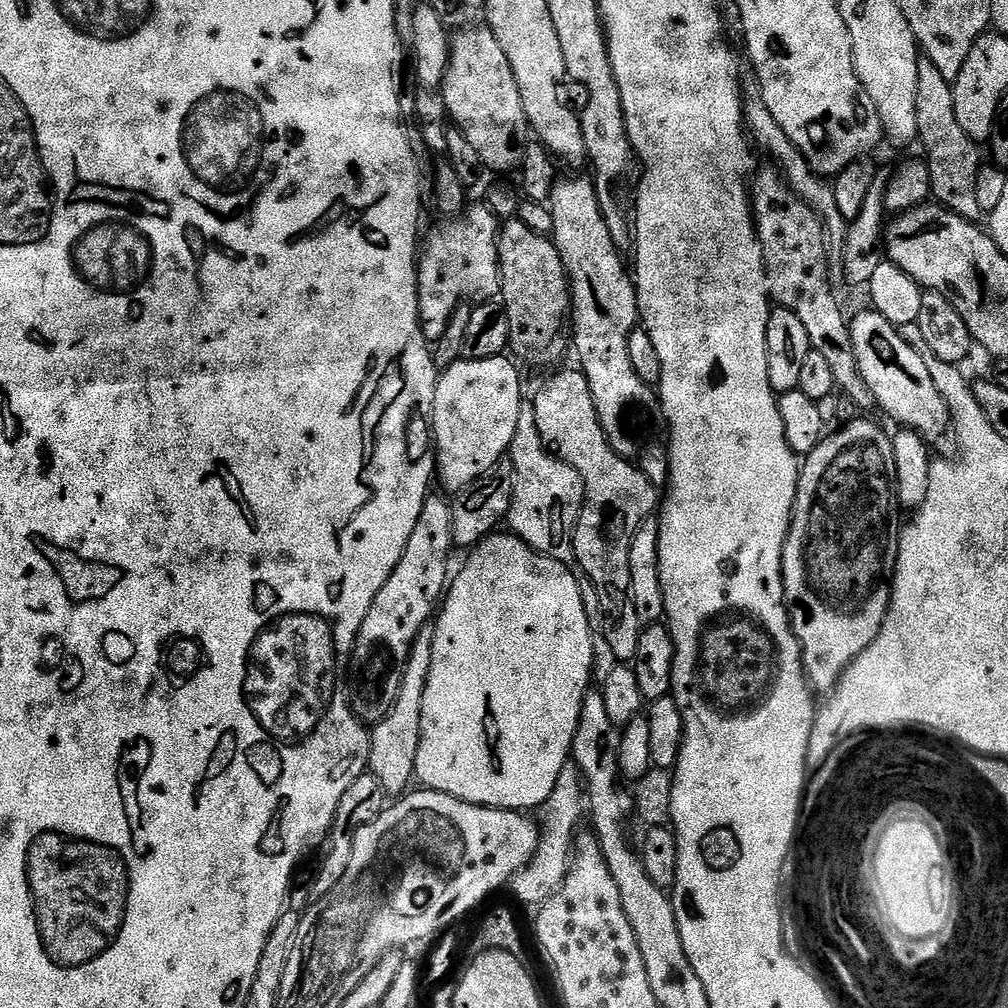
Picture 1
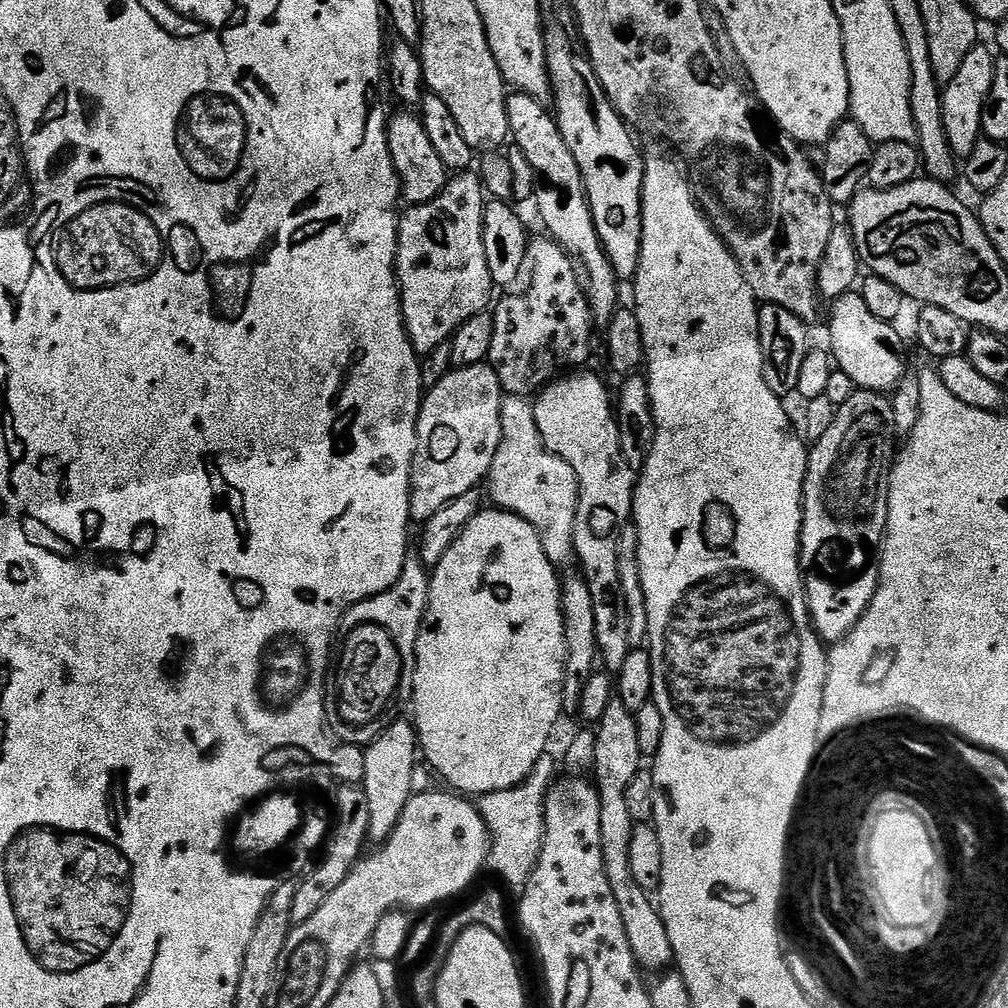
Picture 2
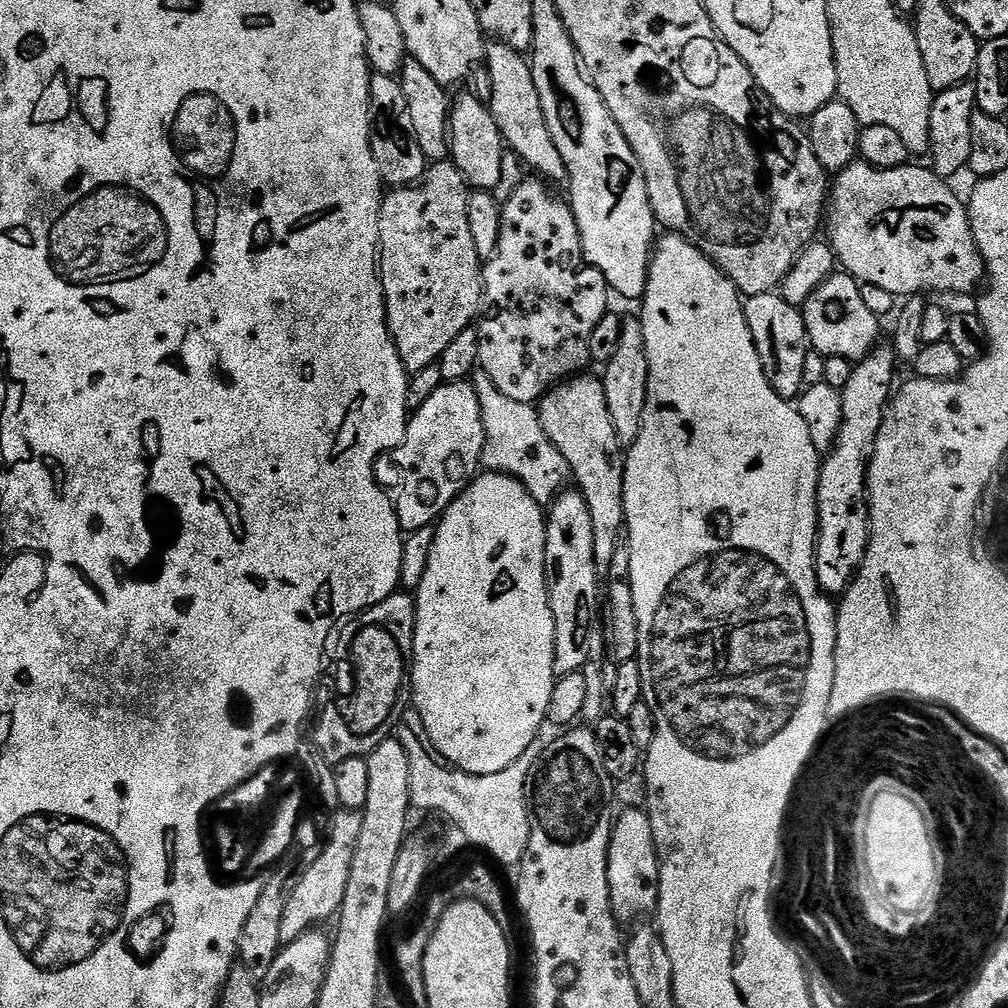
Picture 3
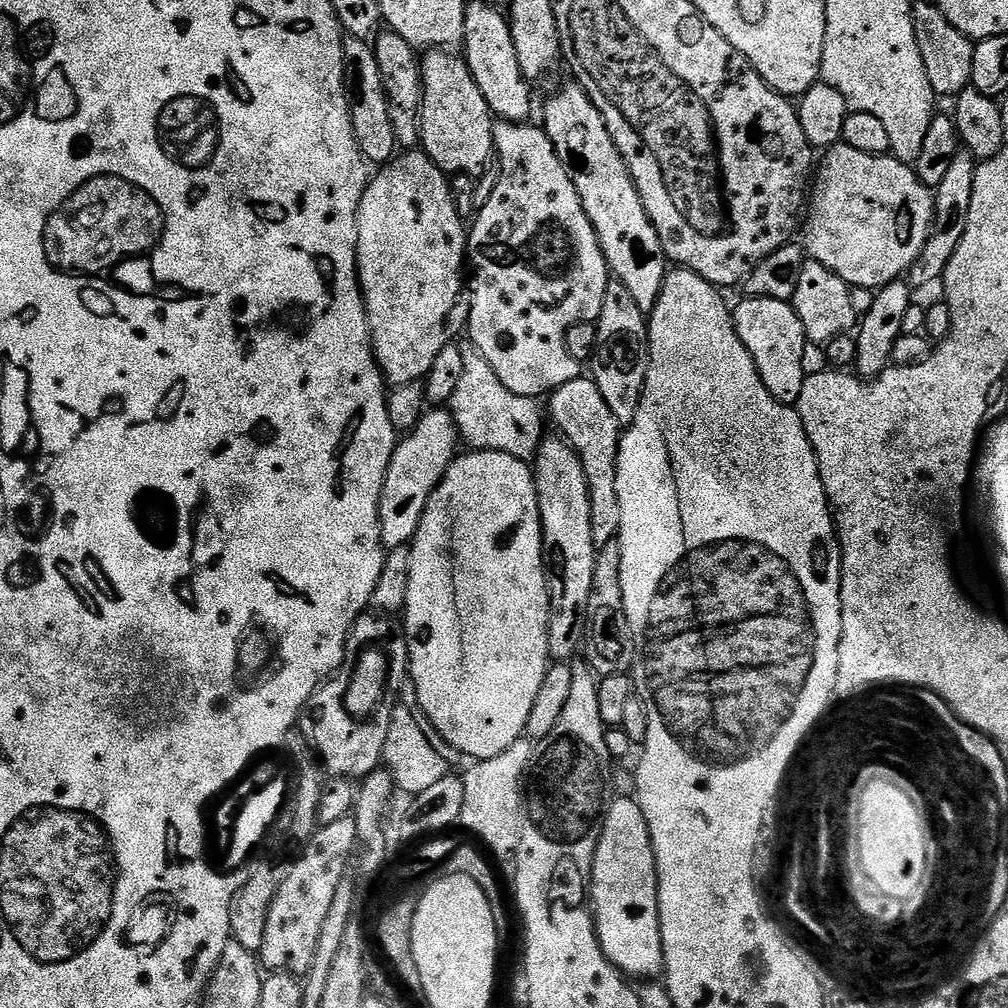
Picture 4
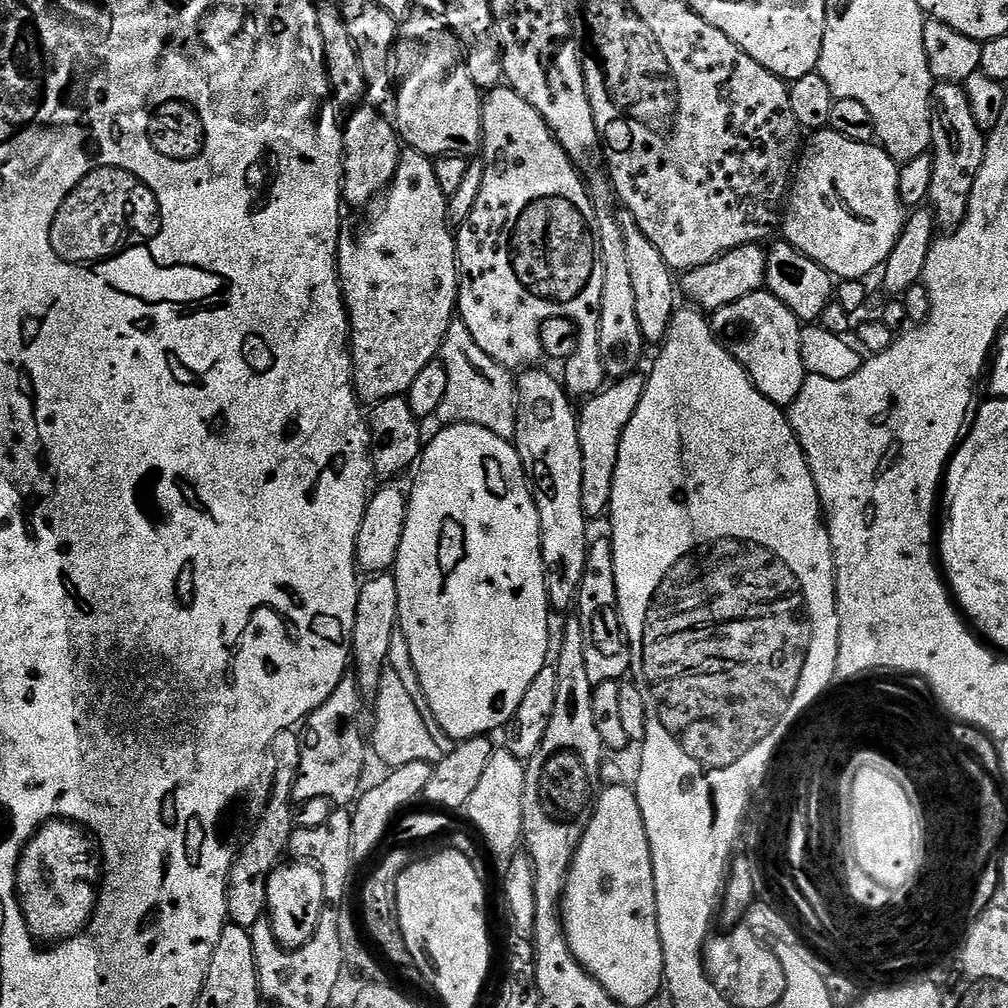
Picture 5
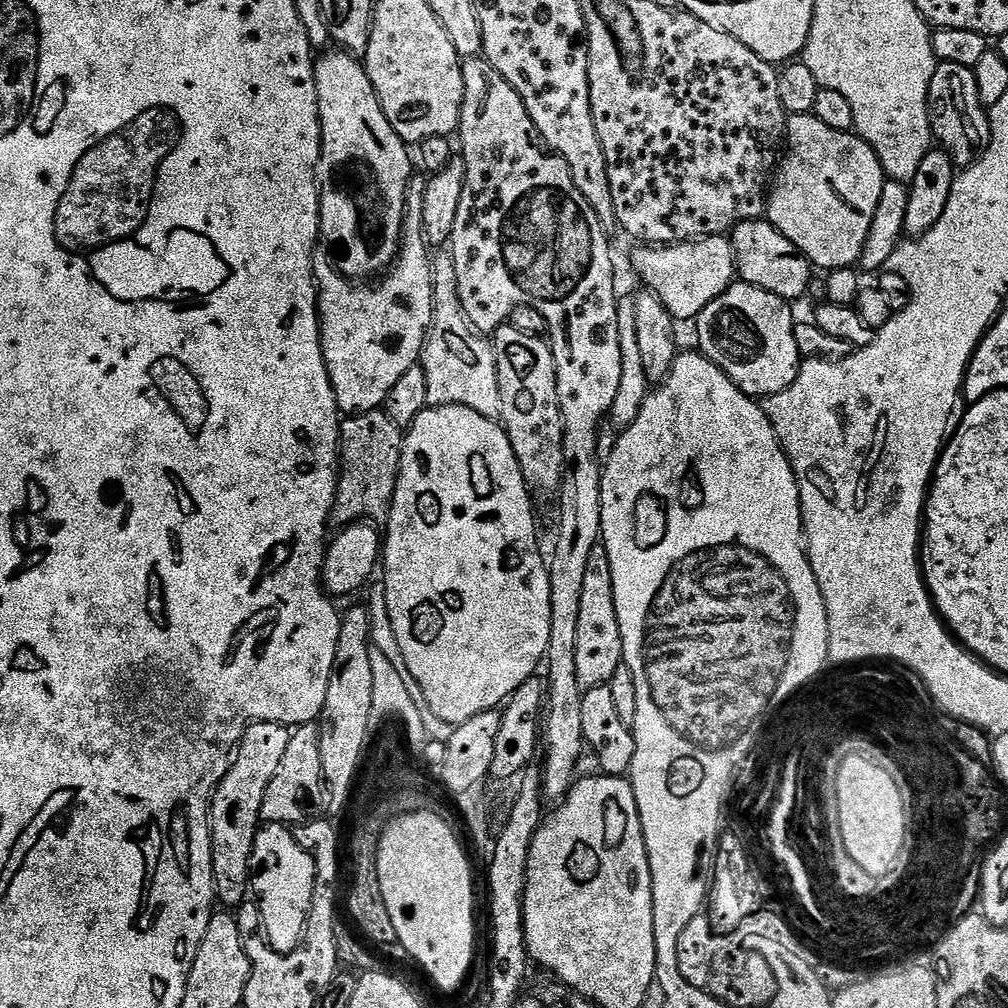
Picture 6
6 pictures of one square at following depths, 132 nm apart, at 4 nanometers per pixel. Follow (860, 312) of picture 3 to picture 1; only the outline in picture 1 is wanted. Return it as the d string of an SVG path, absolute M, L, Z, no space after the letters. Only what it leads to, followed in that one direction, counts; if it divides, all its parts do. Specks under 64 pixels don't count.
M874 310L867 311L860 316L853 315L850 327L859 370L866 378L866 386L870 386L870 394L874 394L876 408L890 419L897 420L897 425L912 429L929 442L942 439L948 428L950 432L952 413L948 411L948 404L938 386L934 386L934 378L930 378L926 370L922 354L902 340L895 324L886 322L886 318Z

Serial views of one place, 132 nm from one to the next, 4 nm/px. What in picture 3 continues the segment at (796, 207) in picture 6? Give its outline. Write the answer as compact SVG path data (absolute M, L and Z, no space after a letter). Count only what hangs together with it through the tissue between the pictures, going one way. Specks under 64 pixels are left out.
M857 162L847 164L842 171L835 173L834 179L830 184L830 195L826 201L826 232L828 228L826 239L832 245L839 267L847 272L848 275L854 277L854 279L859 280L861 284L882 286L882 290L886 290L897 298L929 294L928 292L957 292L960 296L966 295L967 292L974 291L973 293L975 293L985 283L986 269L982 254L974 242L974 234L968 221L968 209L965 201L963 199L959 200L944 185L947 183L941 177L937 176L931 167L915 168L914 164L909 162L903 168L875 168L869 164Z

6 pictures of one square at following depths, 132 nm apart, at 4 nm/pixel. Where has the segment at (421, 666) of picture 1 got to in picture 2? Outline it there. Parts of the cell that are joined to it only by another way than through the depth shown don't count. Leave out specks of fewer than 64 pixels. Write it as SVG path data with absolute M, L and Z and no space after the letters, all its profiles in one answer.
M411 719L395 720L380 737L363 749L364 780L362 787L370 801L369 841L383 842L398 826L402 810L406 810L408 799L414 795L414 774L418 770L418 737L416 725Z

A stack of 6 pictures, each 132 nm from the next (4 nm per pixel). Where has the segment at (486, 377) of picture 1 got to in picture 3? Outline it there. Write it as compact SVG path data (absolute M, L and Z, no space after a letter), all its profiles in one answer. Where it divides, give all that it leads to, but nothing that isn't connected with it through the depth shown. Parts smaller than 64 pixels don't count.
M454 380L441 384L422 406L411 413L404 441L391 452L380 457L374 467L376 479L390 493L396 505L398 522L405 533L435 525L440 515L448 509L476 479L481 471L480 459L484 453L484 427L482 426L482 406L478 406L475 383L468 380Z

